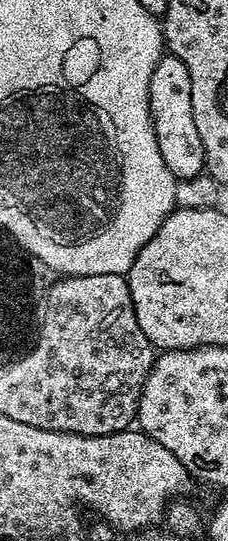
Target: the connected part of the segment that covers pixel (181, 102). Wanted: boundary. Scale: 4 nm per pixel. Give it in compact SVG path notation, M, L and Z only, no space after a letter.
M166 53L159 64L155 64L155 72L151 72L149 111L159 140L159 152L163 152L163 164L167 164L174 178L193 178L202 173L205 149L203 140L199 140L199 128L195 128L195 112L191 112L191 76L187 64L171 53Z

